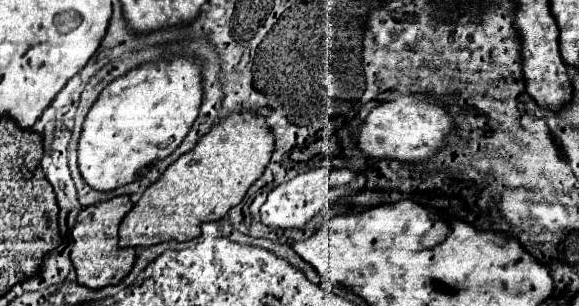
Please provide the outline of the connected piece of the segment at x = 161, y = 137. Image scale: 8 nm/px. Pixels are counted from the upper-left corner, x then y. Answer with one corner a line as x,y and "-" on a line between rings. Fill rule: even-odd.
163,59
143,65
109,83
89,109
77,147
83,181
95,191
113,191
133,183
139,173
171,155
201,107
201,63
197,59

